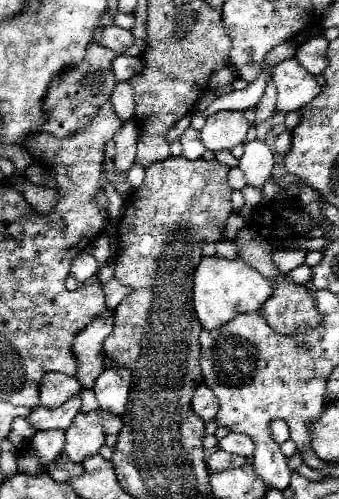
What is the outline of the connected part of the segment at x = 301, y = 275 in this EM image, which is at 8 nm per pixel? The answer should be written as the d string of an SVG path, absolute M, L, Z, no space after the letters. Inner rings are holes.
M302 264L300 268L294 268L290 274L284 274L286 280L294 280L294 282L298 282L298 284L310 282L310 276L312 276L312 270L310 270L310 266L306 266L306 264Z

